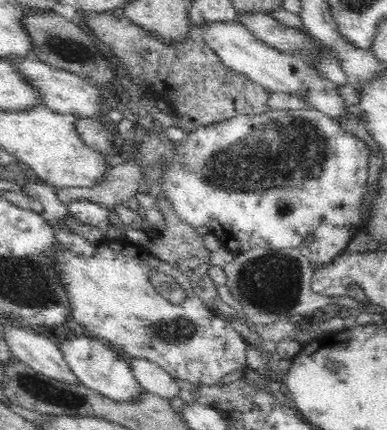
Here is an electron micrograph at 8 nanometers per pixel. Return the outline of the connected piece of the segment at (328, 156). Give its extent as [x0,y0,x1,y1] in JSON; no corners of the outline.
[160,107,369,268]

